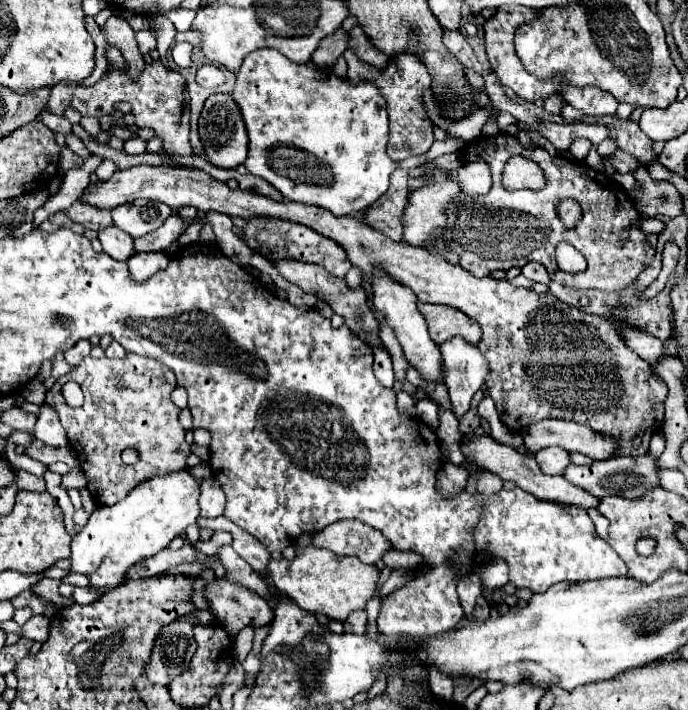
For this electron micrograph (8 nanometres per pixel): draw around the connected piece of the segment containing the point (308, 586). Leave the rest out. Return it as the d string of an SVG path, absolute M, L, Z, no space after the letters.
M302 534L298 538L296 558L270 560L264 578L272 588L296 602L306 612L322 614L344 622L352 610L364 608L366 600L372 598L376 590L378 570L374 566L362 564L354 556L336 556L326 548L318 548L312 542L312 534Z

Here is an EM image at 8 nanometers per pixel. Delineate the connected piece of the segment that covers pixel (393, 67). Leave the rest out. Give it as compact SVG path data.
M348 48L344 52L344 58L348 62L348 78L352 82L358 82L362 78L376 82L380 86L382 96L388 102L388 116L390 116L388 156L394 162L400 162L400 160L406 160L410 156L428 152L432 142L434 142L434 124L432 124L432 120L426 114L424 102L422 102L422 94L424 94L426 88L430 88L432 76L428 74L426 64L422 64L422 58L420 56L410 56L410 54L392 56L386 68L374 68L370 64L362 62L352 48Z

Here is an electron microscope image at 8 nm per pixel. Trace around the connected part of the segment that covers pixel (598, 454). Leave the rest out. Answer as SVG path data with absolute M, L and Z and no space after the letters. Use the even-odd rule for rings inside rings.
M540 420L530 424L522 432L524 446L530 452L536 452L538 448L550 448L560 446L568 452L582 452L590 456L592 460L608 460L616 452L616 444L594 432L592 428L586 428L578 422L568 420Z

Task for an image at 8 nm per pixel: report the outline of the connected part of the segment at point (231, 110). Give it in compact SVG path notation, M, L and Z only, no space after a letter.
M212 94L200 114L200 140L204 144L204 152L214 166L220 168L236 168L246 160L246 124L242 120L242 112L238 112L238 104L234 104L232 94Z

